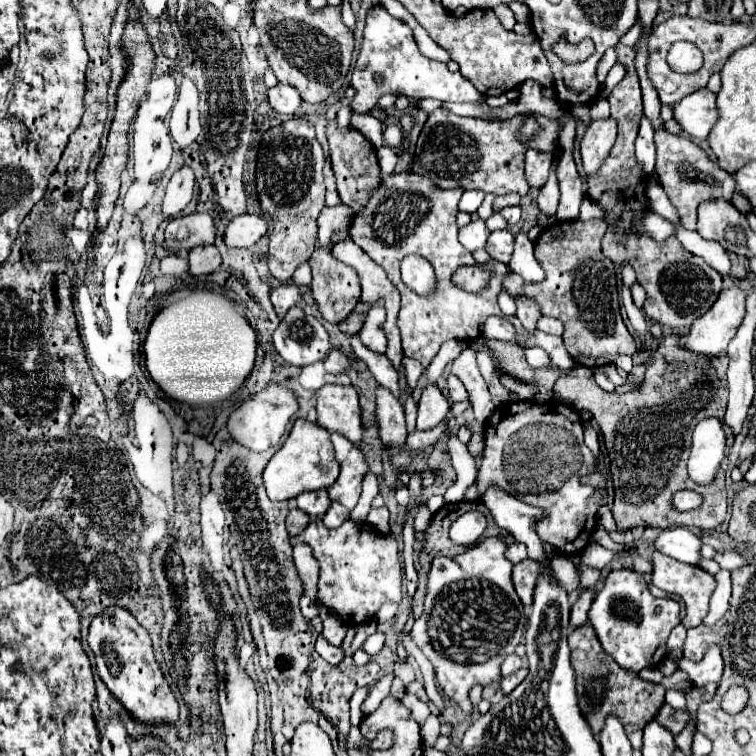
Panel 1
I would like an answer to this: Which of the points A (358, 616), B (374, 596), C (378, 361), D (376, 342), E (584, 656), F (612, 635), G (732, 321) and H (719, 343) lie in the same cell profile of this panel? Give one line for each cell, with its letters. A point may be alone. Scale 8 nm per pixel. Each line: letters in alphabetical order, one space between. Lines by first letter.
A B
C
D
E
F
G H

